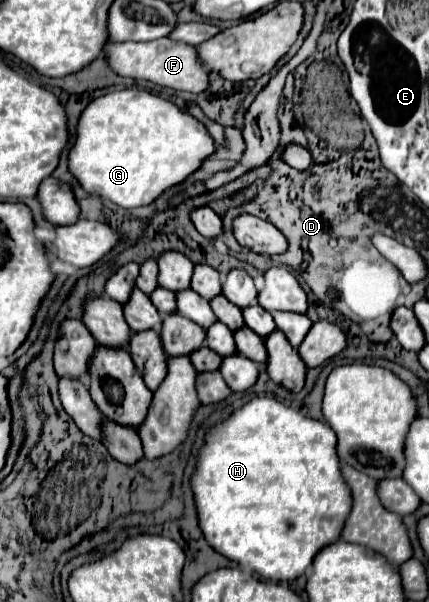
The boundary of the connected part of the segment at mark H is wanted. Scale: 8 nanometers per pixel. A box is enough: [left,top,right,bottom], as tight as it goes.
[189,397,351,583]

